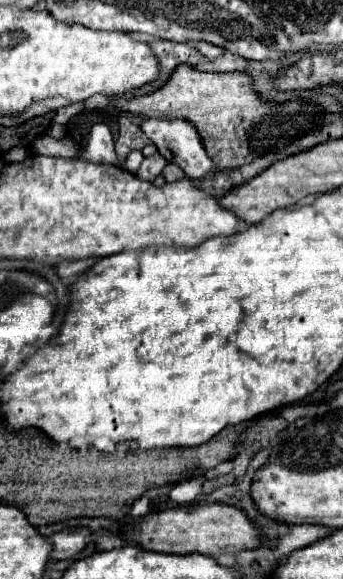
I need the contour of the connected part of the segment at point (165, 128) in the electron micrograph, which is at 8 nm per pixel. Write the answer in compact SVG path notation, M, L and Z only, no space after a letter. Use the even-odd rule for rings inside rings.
M145 119L143 133L167 161L175 161L187 177L201 179L213 169L195 127L183 119Z

